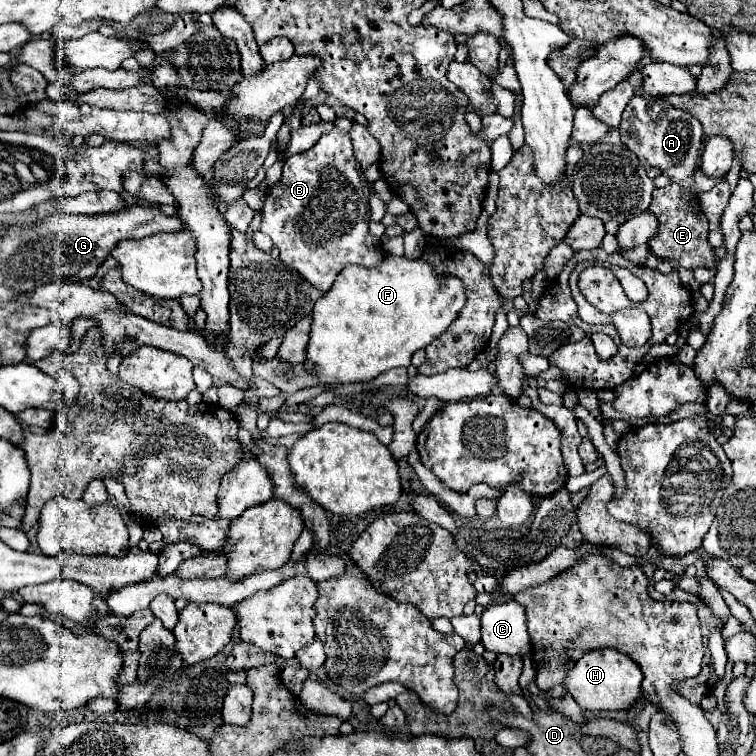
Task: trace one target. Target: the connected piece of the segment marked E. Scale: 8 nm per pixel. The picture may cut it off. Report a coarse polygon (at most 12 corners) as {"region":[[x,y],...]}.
{"region":[[681,185],[653,191],[657,257],[685,269],[719,263],[705,215],[685,203]]}

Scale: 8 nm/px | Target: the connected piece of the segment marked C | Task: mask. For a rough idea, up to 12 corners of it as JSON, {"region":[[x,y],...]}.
{"region":[[495,603],[481,615],[481,645],[529,655],[525,609]]}

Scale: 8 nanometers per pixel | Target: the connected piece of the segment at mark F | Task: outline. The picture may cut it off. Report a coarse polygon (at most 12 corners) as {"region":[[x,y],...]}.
{"region":[[423,257],[349,265],[313,307],[323,385],[409,367],[465,307]]}

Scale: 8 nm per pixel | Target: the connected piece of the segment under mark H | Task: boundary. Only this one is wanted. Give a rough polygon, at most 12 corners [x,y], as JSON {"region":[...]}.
{"region":[[617,649],[585,653],[567,691],[589,711],[629,709],[643,673]]}

